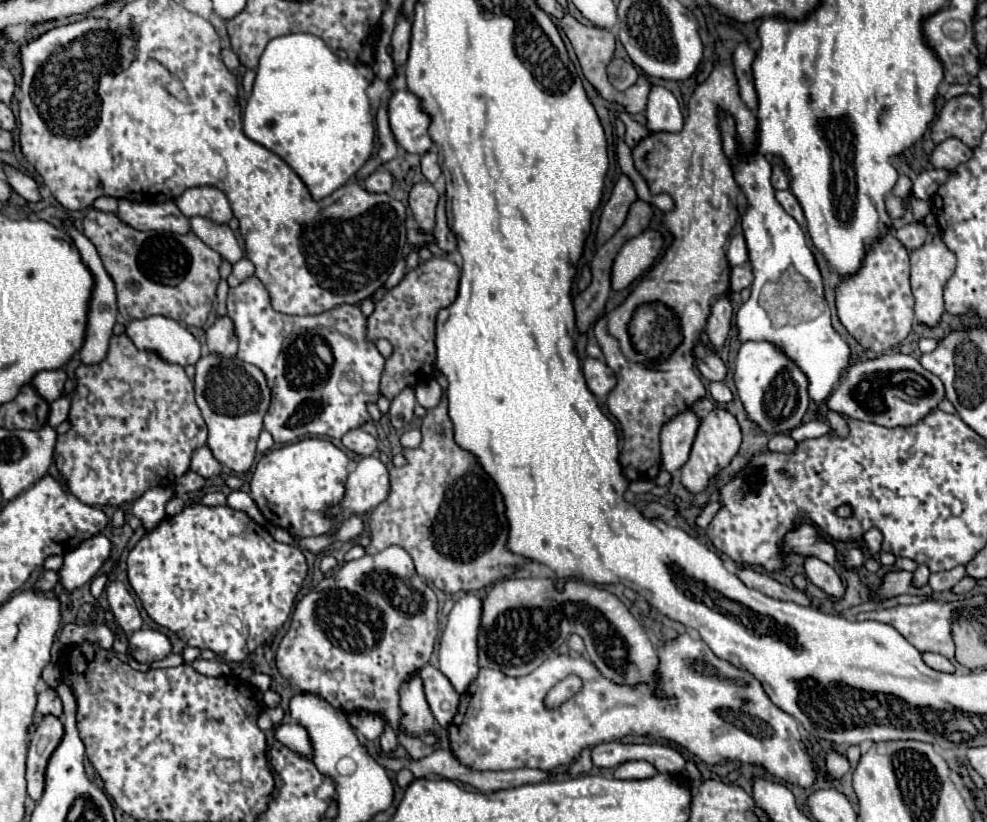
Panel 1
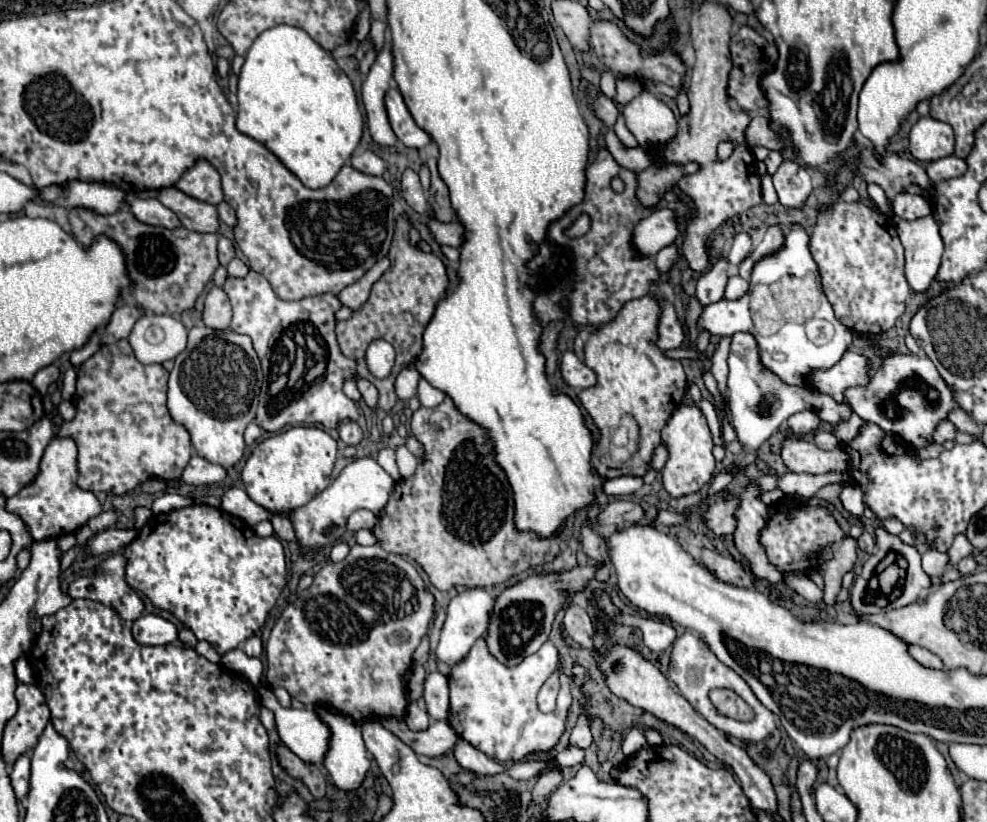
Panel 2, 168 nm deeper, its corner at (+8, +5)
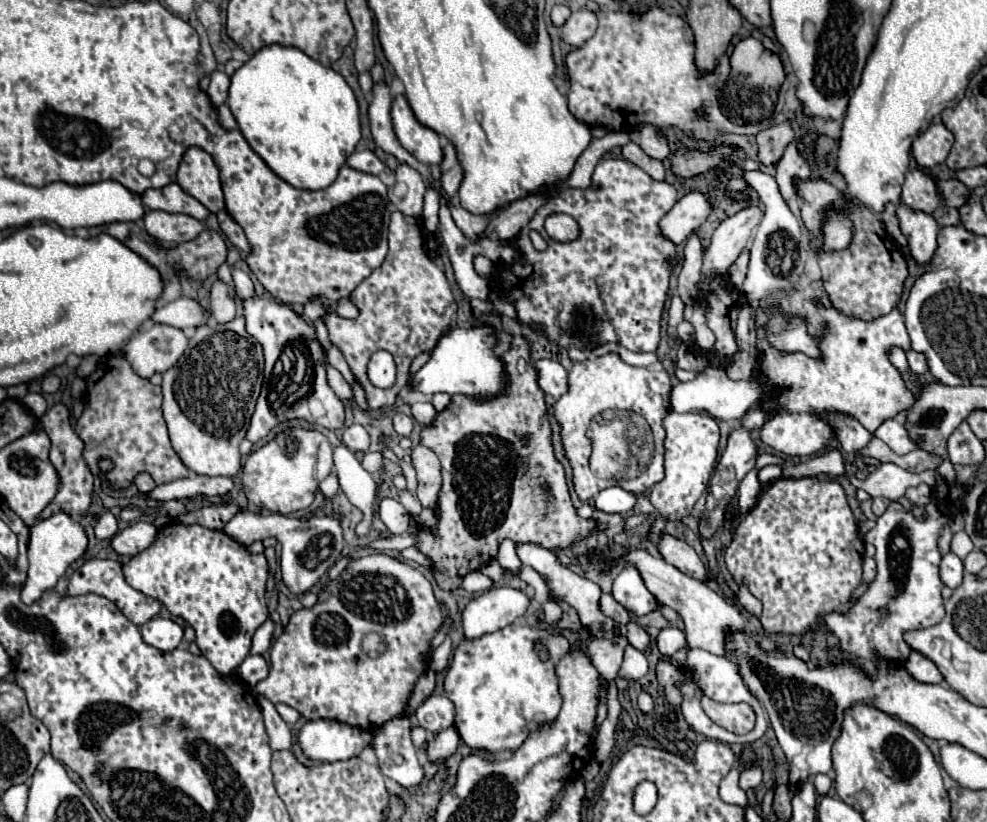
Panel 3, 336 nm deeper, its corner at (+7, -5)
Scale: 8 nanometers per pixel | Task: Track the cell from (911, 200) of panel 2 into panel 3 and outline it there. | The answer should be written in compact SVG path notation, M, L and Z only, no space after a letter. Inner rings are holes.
M919 168L909 170L907 178L903 182L901 204L905 204L907 208L911 208L915 212L931 214L941 204L941 198L935 190L935 180Z

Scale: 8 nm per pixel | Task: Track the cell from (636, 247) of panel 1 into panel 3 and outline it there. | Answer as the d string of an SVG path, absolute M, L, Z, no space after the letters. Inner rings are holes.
M691 192L687 196L683 196L673 208L671 212L667 212L661 222L659 222L659 230L661 236L669 242L673 242L675 246L679 246L683 240L687 240L687 236L699 228L707 216L711 212L711 206L707 202L707 198L699 192Z

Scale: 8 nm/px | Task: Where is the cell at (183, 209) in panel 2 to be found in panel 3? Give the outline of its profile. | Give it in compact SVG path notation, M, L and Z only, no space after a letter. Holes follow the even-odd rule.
M177 184L159 188L159 190L145 190L141 196L143 204L151 210L163 210L169 214L187 214L199 222L205 222L211 214L201 202L197 202L193 196L185 194Z

